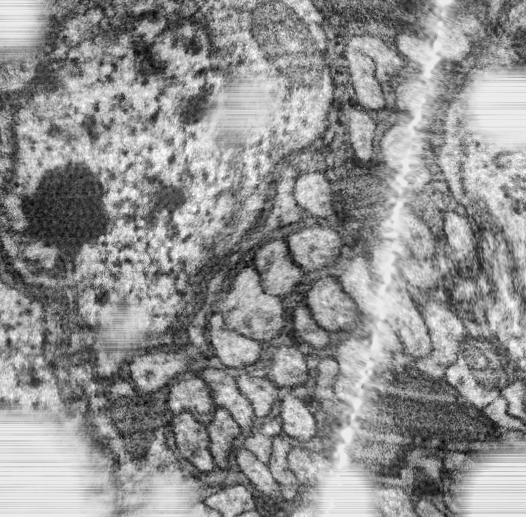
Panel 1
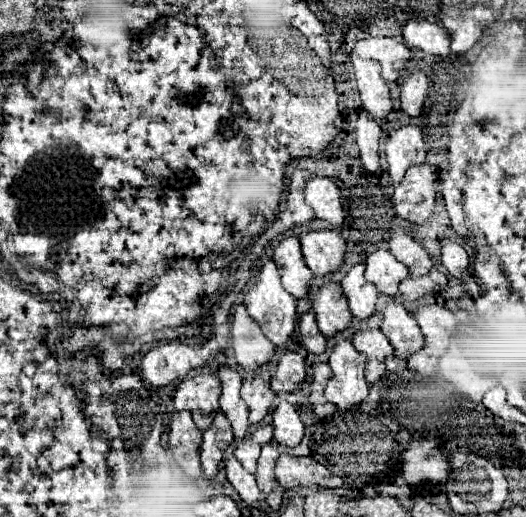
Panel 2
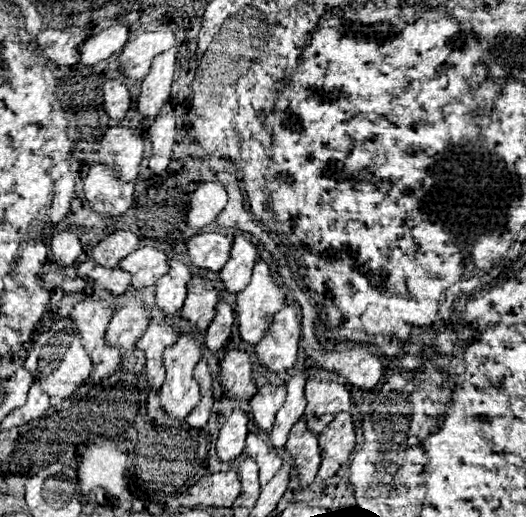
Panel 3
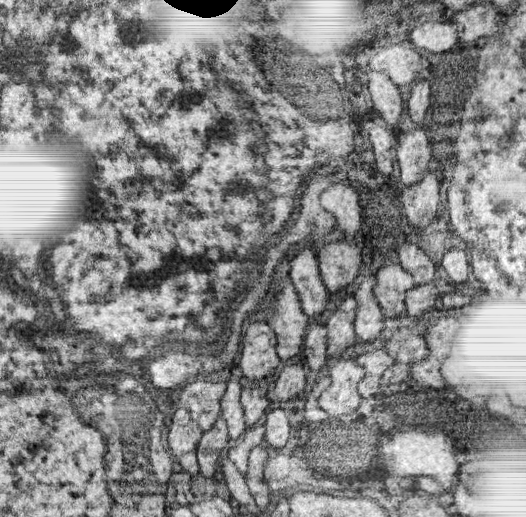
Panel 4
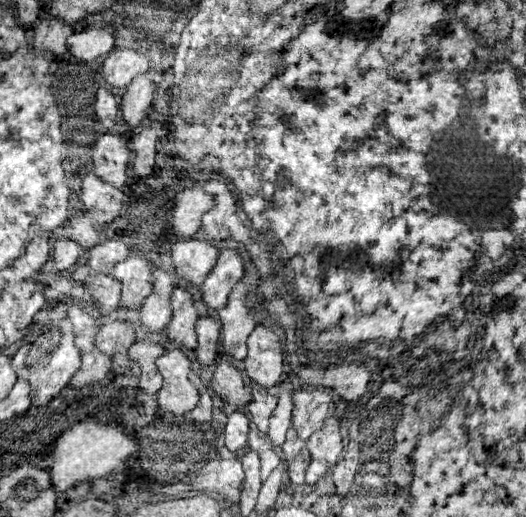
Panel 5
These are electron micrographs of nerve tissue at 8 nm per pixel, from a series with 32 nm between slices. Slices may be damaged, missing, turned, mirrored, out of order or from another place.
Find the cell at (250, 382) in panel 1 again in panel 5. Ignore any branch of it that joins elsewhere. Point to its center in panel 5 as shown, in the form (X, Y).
(259, 409)

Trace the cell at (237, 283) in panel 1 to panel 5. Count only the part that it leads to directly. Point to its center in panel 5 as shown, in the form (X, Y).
(235, 323)

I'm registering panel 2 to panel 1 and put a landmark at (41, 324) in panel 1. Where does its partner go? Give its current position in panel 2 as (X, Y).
(40, 320)

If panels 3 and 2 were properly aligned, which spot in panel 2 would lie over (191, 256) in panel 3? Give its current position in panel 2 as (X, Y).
(344, 262)

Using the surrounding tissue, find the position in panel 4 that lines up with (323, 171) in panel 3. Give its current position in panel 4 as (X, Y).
(185, 182)

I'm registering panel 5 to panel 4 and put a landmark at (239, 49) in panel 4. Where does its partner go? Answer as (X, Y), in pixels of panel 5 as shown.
(259, 48)

